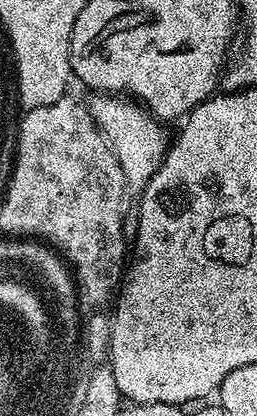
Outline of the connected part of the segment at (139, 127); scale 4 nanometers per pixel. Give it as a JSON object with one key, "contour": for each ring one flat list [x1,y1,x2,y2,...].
{"contour":[[98,94,94,98,90,102,91,114,116,152,125,181,136,190,143,189,168,152,170,136,164,133,165,125,135,99,120,94]]}

